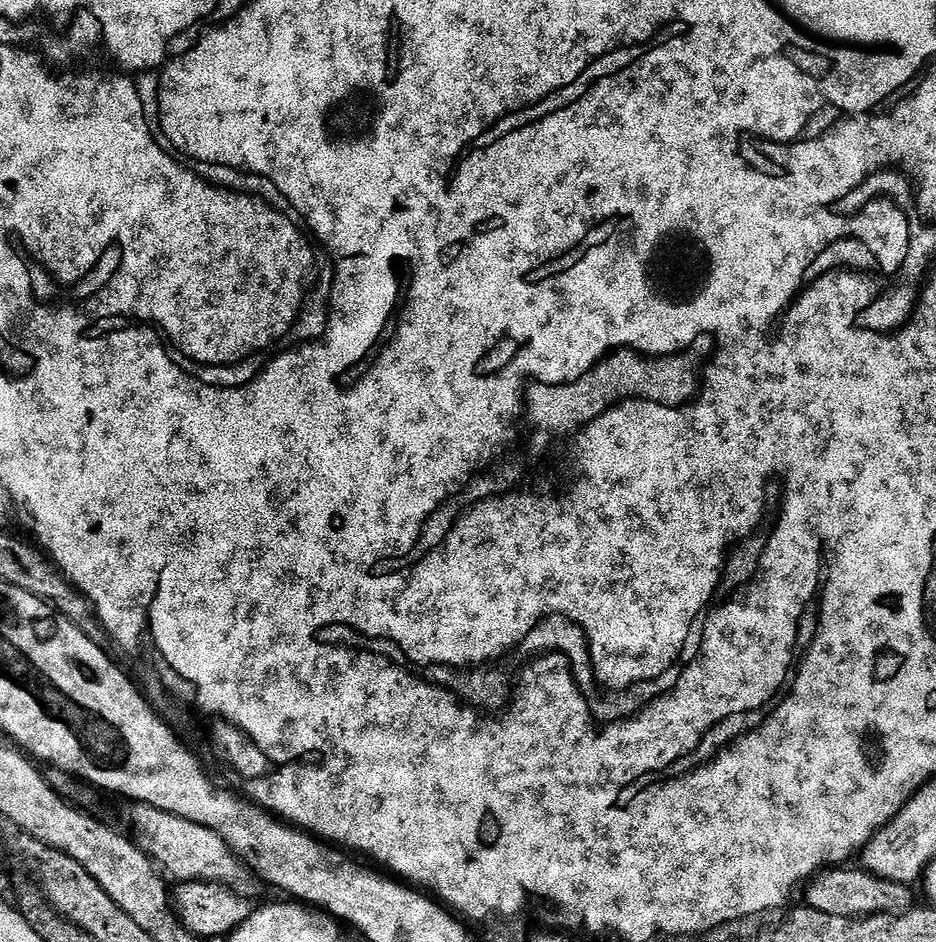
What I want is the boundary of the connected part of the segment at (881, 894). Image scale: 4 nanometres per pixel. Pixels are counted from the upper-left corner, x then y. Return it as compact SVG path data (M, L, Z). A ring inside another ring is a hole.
M837 866L816 873L807 881L807 907L822 910L822 914L838 914L839 916L873 916L879 912L907 912L913 907L913 889L906 884L890 882L865 872L859 867Z

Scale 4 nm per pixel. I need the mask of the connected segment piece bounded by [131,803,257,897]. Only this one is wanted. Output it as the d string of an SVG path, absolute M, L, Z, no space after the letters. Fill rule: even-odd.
M133 803L131 808L132 828L140 832L140 848L169 881L208 880L211 884L224 884L242 896L253 895L252 891L257 884L253 873L234 855L230 846L226 846L226 842L217 832L206 826L198 826L186 818L178 818L174 814L158 810L149 804Z

